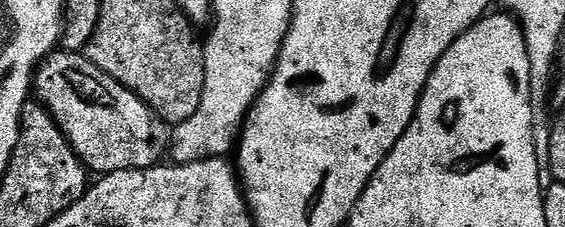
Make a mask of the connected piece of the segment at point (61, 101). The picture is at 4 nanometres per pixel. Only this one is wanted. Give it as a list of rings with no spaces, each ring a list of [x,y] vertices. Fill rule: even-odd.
[[[58,49],[47,55],[34,73],[32,91],[36,99],[50,112],[55,125],[63,132],[87,172],[94,174],[95,171],[95,176],[111,175],[117,171],[144,171],[155,166],[161,160],[158,159],[161,155],[163,158],[167,154],[171,128],[151,111],[144,100],[136,97],[112,77],[103,75],[100,69],[96,69],[96,65],[92,65],[85,54]]]

